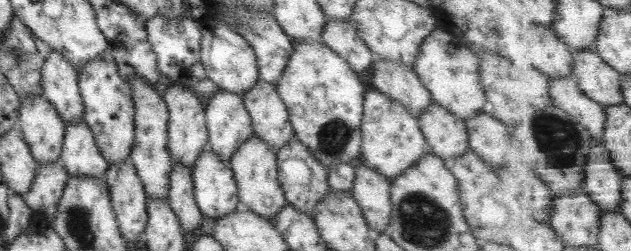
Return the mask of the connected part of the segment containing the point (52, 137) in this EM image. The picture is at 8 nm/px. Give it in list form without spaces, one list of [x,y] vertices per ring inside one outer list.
[[[28,95],[26,98],[21,98],[17,124],[21,126],[22,137],[29,145],[30,153],[38,164],[58,161],[62,151],[66,124],[61,120],[59,113],[47,99],[42,95]]]

